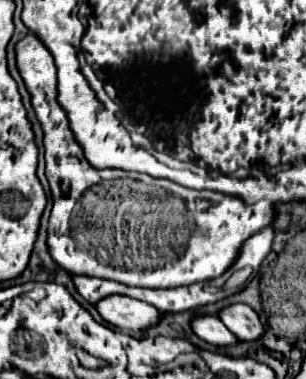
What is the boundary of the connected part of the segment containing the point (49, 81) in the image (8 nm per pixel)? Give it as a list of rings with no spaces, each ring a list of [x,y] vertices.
[[[28,34],[16,44],[16,62],[20,76],[32,94],[32,106],[44,130],[46,148],[46,178],[52,192],[52,214],[46,228],[48,252],[60,268],[74,276],[92,276],[104,280],[116,280],[126,286],[138,288],[176,288],[190,286],[202,280],[214,280],[222,276],[240,256],[242,244],[266,226],[272,226],[276,218],[274,204],[258,200],[254,204],[242,198],[230,198],[230,194],[216,194],[210,190],[190,190],[166,178],[152,178],[138,172],[126,170],[98,170],[84,158],[82,146],[76,142],[68,116],[58,104],[58,82],[56,66],[50,50],[40,42],[38,36]]]

